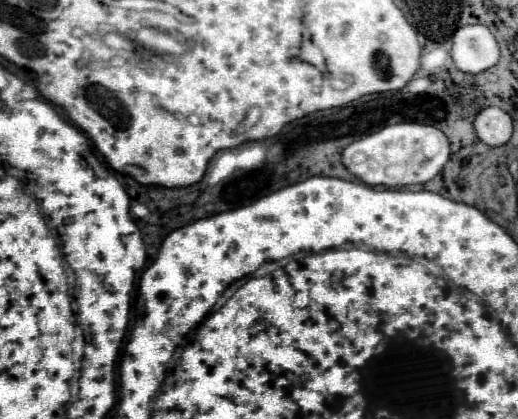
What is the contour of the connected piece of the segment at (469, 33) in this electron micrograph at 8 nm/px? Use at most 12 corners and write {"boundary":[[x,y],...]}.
{"boundary":[[466,25],[452,39],[464,73],[482,73],[500,59],[484,25]]}

